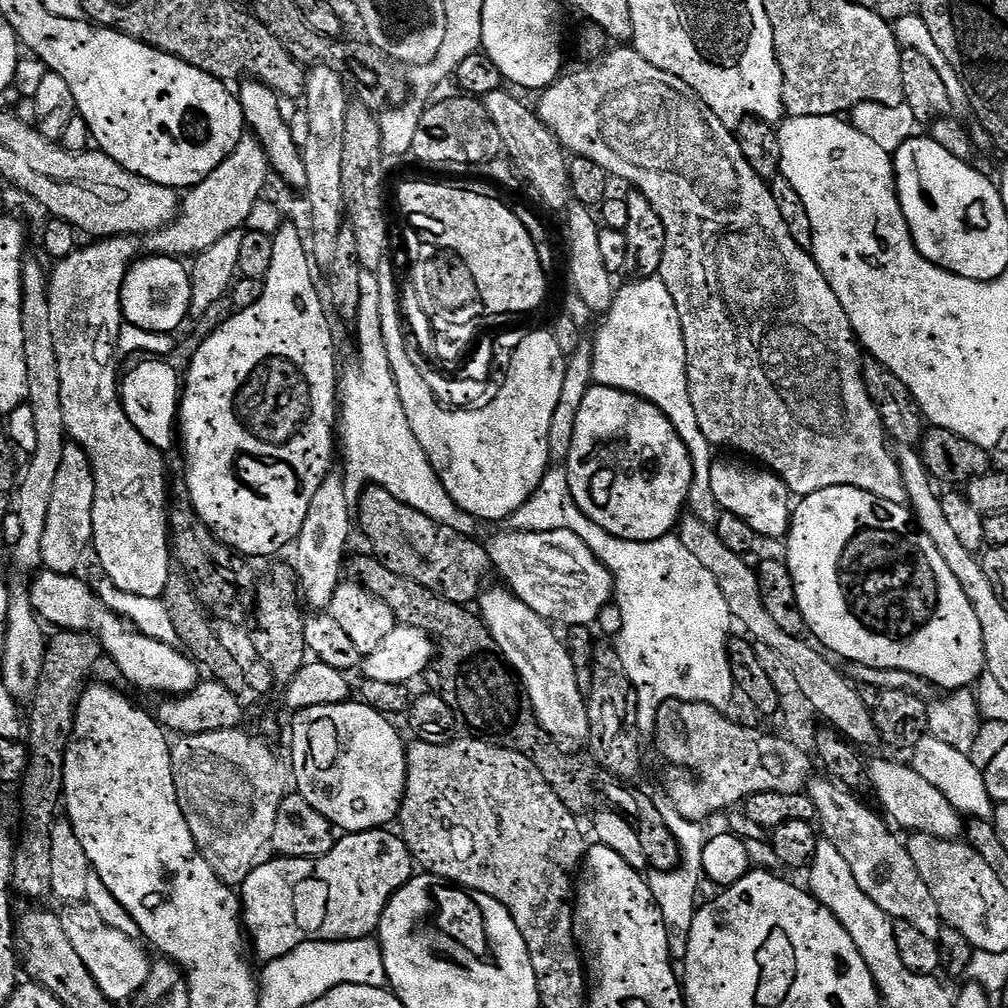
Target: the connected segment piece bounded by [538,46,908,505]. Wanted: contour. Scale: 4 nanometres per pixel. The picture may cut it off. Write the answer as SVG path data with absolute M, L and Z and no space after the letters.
M631 46L614 48L599 62L589 63L592 64L589 68L572 72L569 76L568 73L561 75L556 83L543 89L539 93L538 115L540 121L551 128L572 156L585 156L590 158L590 162L598 162L598 166L607 168L615 179L617 176L632 184L628 186L643 194L650 206L658 210L658 218L662 218L662 226L666 226L666 246L658 275L662 282L666 282L666 290L670 290L678 310L688 359L690 402L694 402L694 414L698 414L698 426L702 426L702 434L706 434L709 444L717 449L733 448L736 451L733 453L751 458L757 465L767 468L787 486L789 493L796 495L797 492L797 497L803 498L830 486L854 486L878 498L886 498L886 502L907 505L906 482L902 482L902 470L896 460L896 452L888 449L890 437L882 426L882 418L878 418L878 410L874 410L874 402L870 402L870 394L866 394L866 382L862 378L862 349L850 326L850 318L846 318L846 310L842 310L838 294L830 290L830 282L826 282L822 270L816 264L816 257L809 249L798 246L794 238L790 238L786 221L774 203L769 181L756 174L747 162L733 129L721 122L718 114L714 114L714 110L710 110L710 106L706 106L706 102L702 102L702 98L698 98L698 94L690 90L682 78L666 70L658 70L658 66L650 66L650 62L646 62L646 58L642 58L642 54L638 54Z

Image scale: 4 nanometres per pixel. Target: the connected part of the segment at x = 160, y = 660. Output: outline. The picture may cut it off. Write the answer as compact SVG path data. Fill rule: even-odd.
M40 570L35 573L30 584L32 594L32 605L45 625L57 624L55 627L69 632L87 632L89 636L95 636L100 641L103 655L108 656L116 663L116 668L136 688L144 692L164 692L165 697L183 696L194 691L196 685L201 683L202 675L198 664L188 654L185 654L179 647L172 647L166 642L156 641L147 637L131 623L119 616L114 610L108 609L97 596L97 589L86 581L79 580L79 575L57 576L55 572Z

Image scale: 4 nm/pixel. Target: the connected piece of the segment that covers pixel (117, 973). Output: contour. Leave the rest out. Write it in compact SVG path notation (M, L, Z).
M86 902L64 904L62 910L66 935L70 937L74 950L78 950L78 958L86 962L86 970L94 974L98 990L102 990L102 994L111 1000L131 1001L148 977L150 956L144 953L145 945L139 939L122 934L122 930L114 930L114 926L106 926L98 910Z

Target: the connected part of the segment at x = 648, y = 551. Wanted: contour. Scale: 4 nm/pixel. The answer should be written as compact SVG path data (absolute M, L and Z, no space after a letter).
M552 466L544 474L544 480L536 488L535 494L522 505L510 518L510 524L518 532L549 532L550 530L570 530L590 546L592 553L598 557L605 568L612 571L614 581L614 603L622 610L622 630L615 637L616 653L622 658L626 676L630 678L632 688L636 691L636 712L638 726L642 734L655 731L659 713L666 702L685 700L702 702L715 708L727 709L727 704L734 696L732 671L728 661L730 635L724 628L733 627L730 606L714 582L714 574L682 546L679 535L669 534L653 540L650 544L639 544L633 540L623 540L590 522L574 502L568 485L568 470L564 466Z

